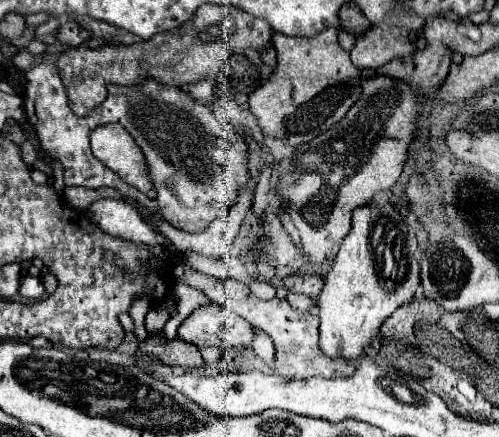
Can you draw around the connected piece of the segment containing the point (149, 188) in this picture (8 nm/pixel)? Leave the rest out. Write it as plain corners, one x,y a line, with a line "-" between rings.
104,124
92,132
94,156
104,160
104,164
114,170
124,182
146,192
150,199
156,197
156,191
148,176
148,167
144,156
140,154
134,138
120,124

